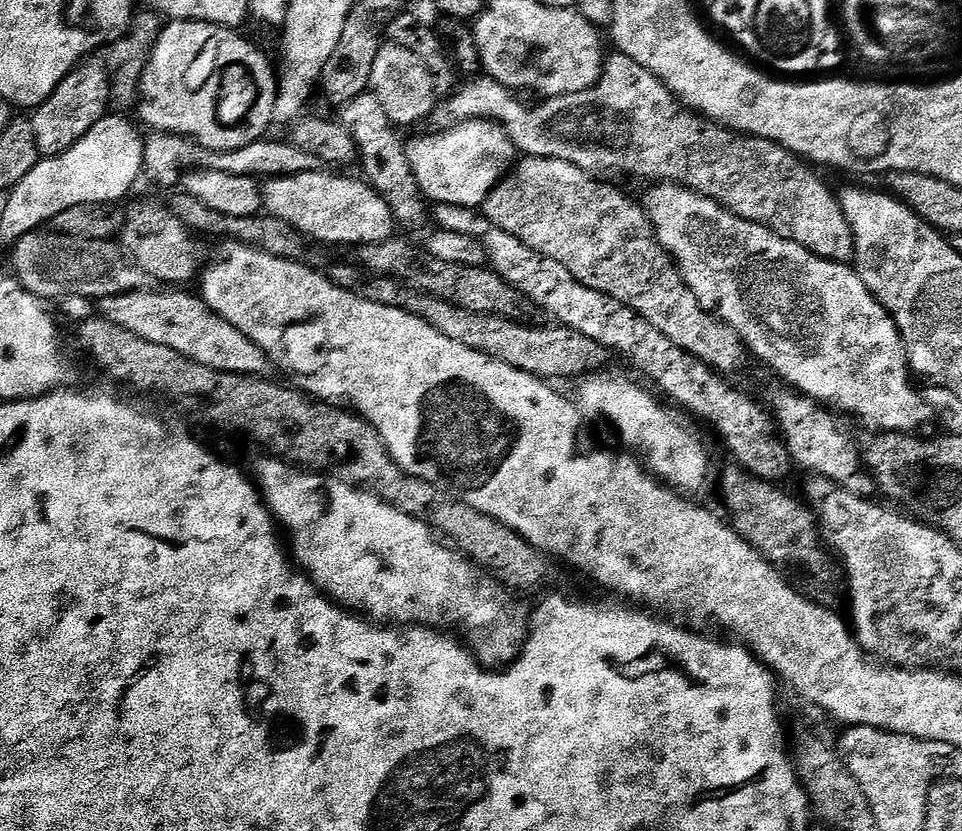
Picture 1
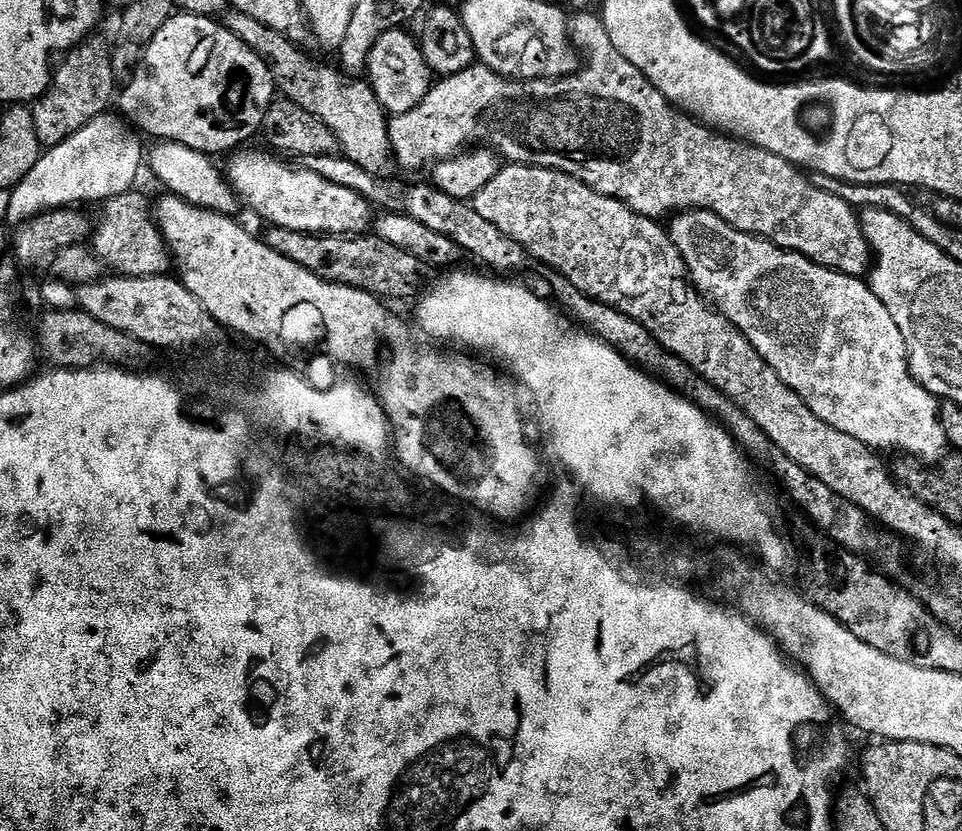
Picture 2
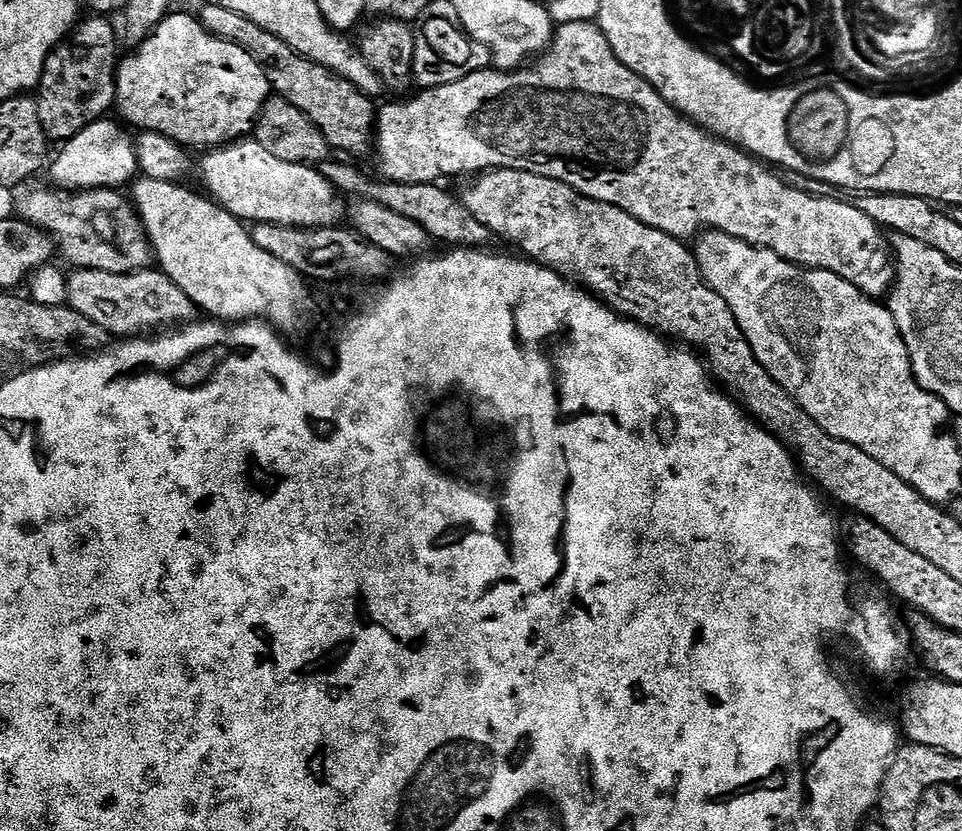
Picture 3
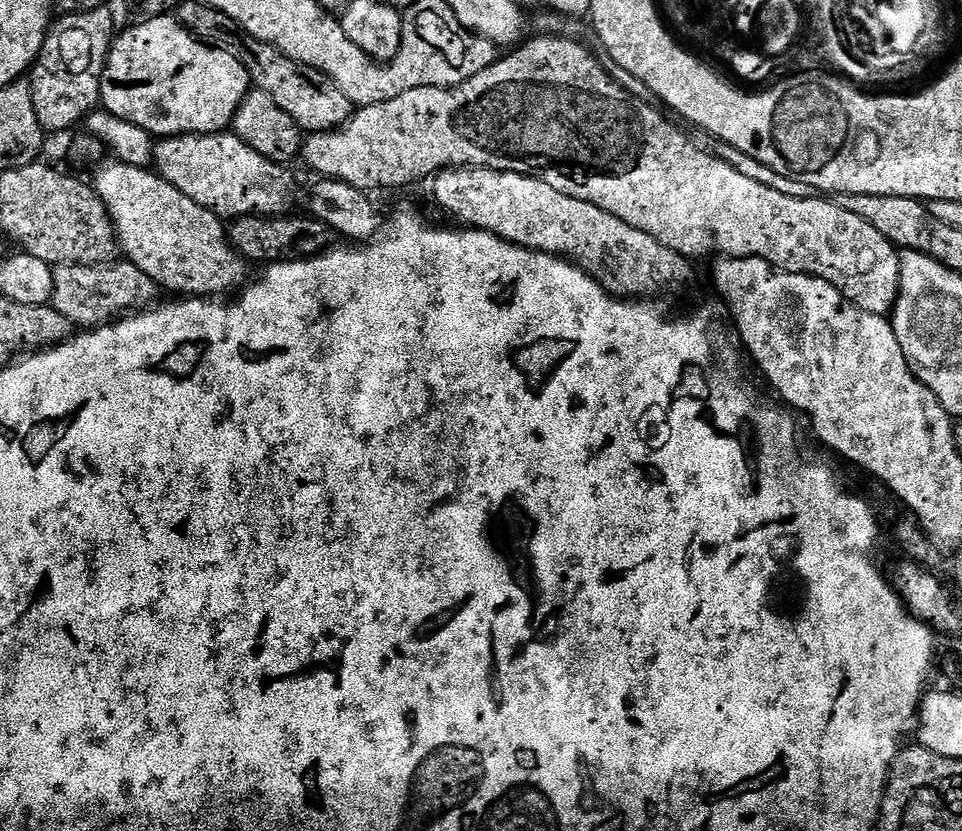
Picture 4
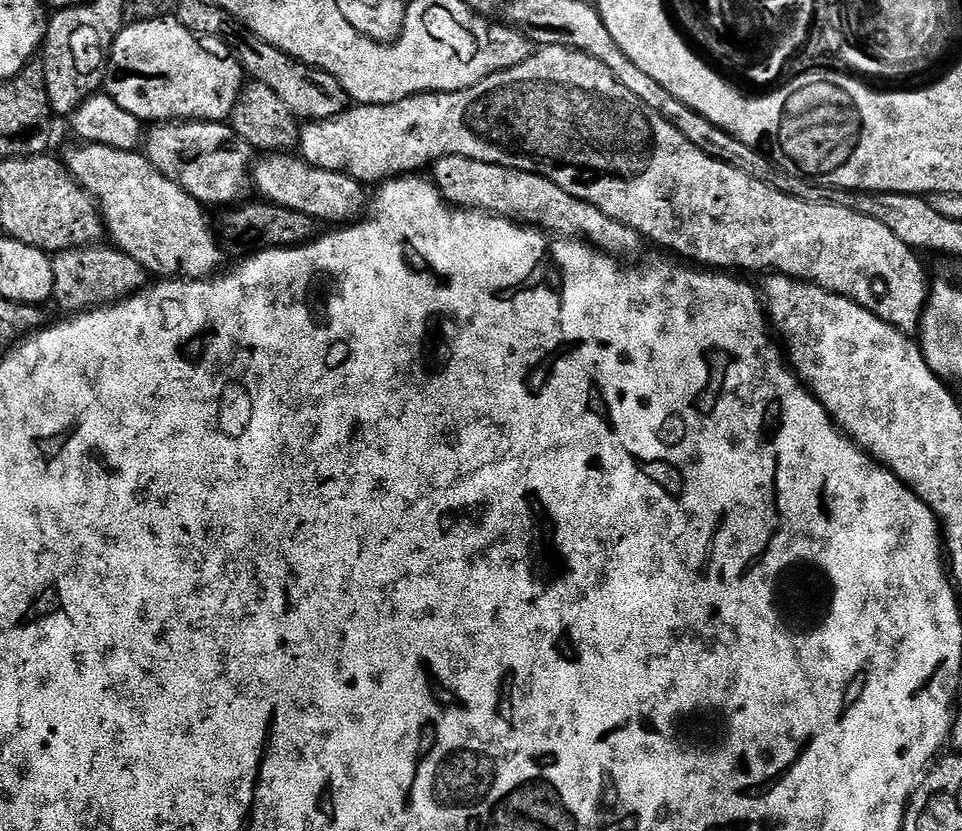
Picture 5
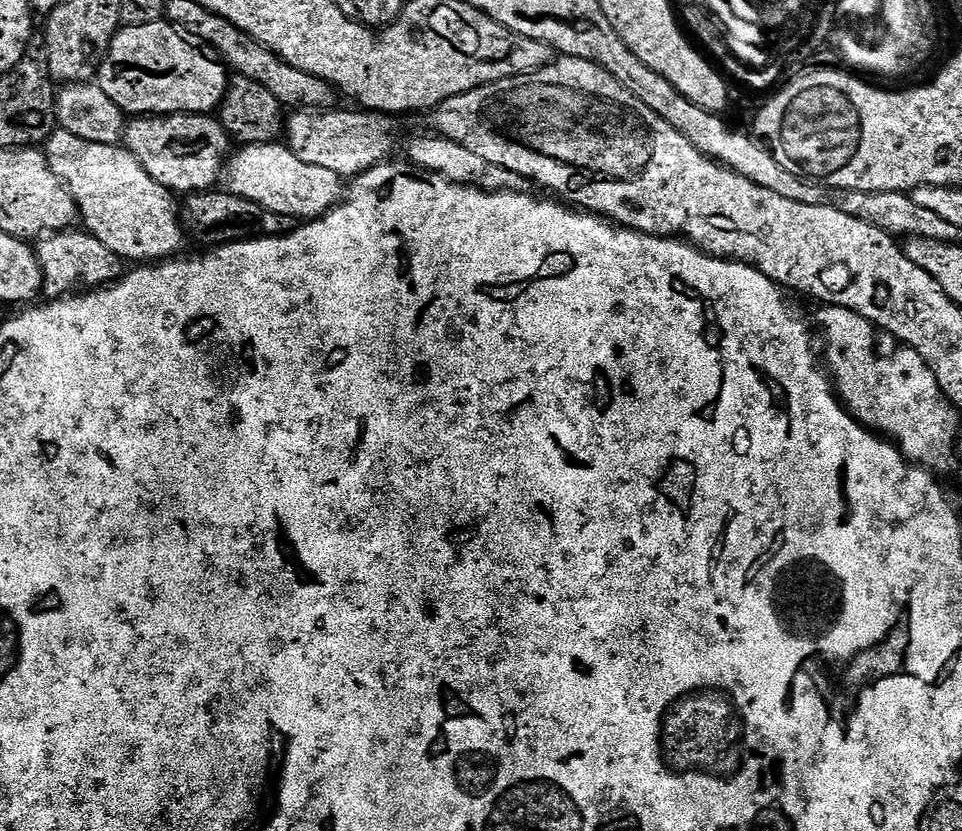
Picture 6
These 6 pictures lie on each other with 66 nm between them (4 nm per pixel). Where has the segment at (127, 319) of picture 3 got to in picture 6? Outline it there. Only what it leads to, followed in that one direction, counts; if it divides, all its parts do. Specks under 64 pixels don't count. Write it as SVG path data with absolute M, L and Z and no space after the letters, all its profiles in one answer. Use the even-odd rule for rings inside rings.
M69 230L45 236L35 245L35 254L41 266L43 295L55 302L73 294L83 294L116 283L125 271L125 261L114 250L102 246L86 230Z

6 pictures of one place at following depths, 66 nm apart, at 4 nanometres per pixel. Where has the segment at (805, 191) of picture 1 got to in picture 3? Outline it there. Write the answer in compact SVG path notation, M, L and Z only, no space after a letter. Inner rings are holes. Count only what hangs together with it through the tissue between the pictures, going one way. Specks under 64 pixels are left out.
M587 20L586 22L561 24L555 29L551 44L535 62L515 70L497 70L495 67L488 66L485 72L480 71L473 70L449 84L425 87L420 90L424 92L418 93L413 100L400 98L397 99L400 100L397 104L388 104L385 108L379 109L374 129L374 149L376 148L377 152L376 164L380 167L379 175L384 180L394 183L435 184L443 181L443 176L458 176L462 172L480 174L485 170L513 168L519 172L554 178L586 198L606 202L610 206L618 206L618 210L626 210L626 214L638 218L638 222L646 222L646 226L654 226L654 230L662 230L668 236L675 236L677 240L687 241L701 230L725 232L747 244L774 250L774 254L800 264L804 268L817 268L826 270L830 274L838 274L838 278L846 278L846 282L855 284L856 288L865 292L867 296L880 298L891 289L894 278L889 272L890 244L886 236L884 240L885 233L879 224L875 224L870 217L862 214L862 210L854 210L854 206L847 199L831 200L831 195L828 194L811 196L798 190L783 175L773 171L767 163L761 162L757 157L745 152L743 148L709 134L700 125L693 124L688 117L681 116L672 105L663 100L660 93L643 76L631 72L616 57L599 23Z

